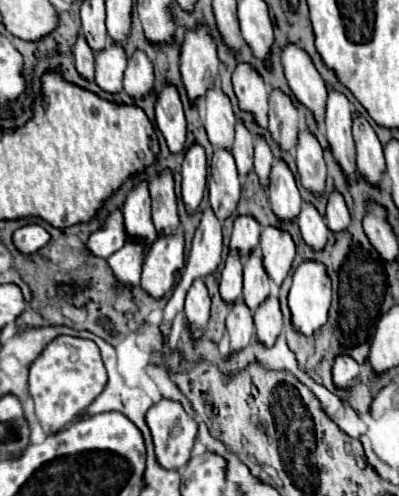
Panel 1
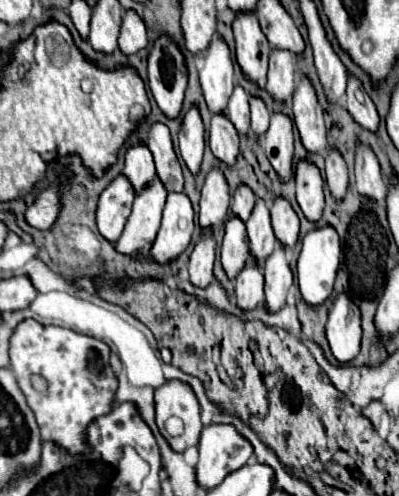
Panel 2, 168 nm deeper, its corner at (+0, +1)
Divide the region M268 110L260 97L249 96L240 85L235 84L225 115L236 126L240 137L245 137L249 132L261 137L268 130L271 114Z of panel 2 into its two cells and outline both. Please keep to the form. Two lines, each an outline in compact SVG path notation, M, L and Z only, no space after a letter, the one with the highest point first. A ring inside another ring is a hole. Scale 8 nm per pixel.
M235 84L231 97L228 99L225 115L236 126L240 137L245 137L251 132L251 112L249 106L249 93L240 85Z
M249 96L249 106L251 112L251 132L257 136L263 136L268 130L270 114L266 108L266 103L260 97Z

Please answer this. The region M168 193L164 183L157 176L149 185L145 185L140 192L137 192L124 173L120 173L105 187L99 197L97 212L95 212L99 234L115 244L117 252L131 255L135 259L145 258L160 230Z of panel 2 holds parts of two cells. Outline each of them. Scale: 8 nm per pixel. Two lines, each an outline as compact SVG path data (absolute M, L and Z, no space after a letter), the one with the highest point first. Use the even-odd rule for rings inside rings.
M122 172L105 187L99 197L95 221L99 234L112 244L115 244L124 232L136 193Z
M157 176L136 193L124 232L115 243L117 252L131 255L135 259L145 258L149 254L161 227L168 193L164 183Z

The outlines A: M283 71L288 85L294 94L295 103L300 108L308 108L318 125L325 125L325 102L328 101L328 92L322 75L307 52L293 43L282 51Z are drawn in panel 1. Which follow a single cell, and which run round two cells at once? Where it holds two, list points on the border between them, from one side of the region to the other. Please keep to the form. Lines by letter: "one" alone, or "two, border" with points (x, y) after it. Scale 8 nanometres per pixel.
A: one

